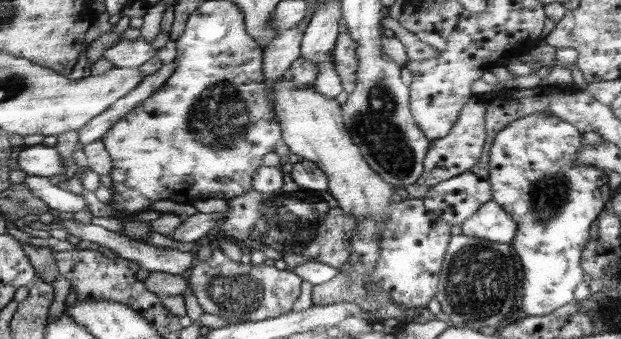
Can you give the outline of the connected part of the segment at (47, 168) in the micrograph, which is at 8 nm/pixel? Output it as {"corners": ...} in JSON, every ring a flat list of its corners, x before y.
{"corners":[[44,144,24,146,18,156,18,167,27,175,55,179,63,179,67,168,58,150]]}

